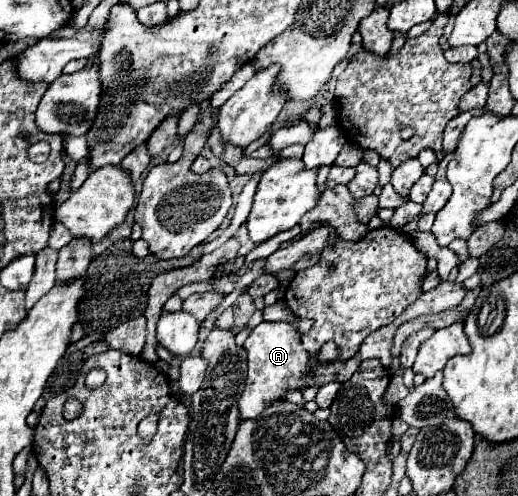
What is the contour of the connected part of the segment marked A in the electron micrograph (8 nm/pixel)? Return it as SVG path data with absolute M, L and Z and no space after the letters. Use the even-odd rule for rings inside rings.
M263 321L259 323L251 335L245 341L247 349L247 381L245 381L245 391L239 399L239 411L241 419L253 419L257 417L271 401L281 399L283 391L287 389L303 389L307 383L303 375L309 371L309 353L303 349L299 343L301 337L299 333L289 325L289 323L269 323Z

